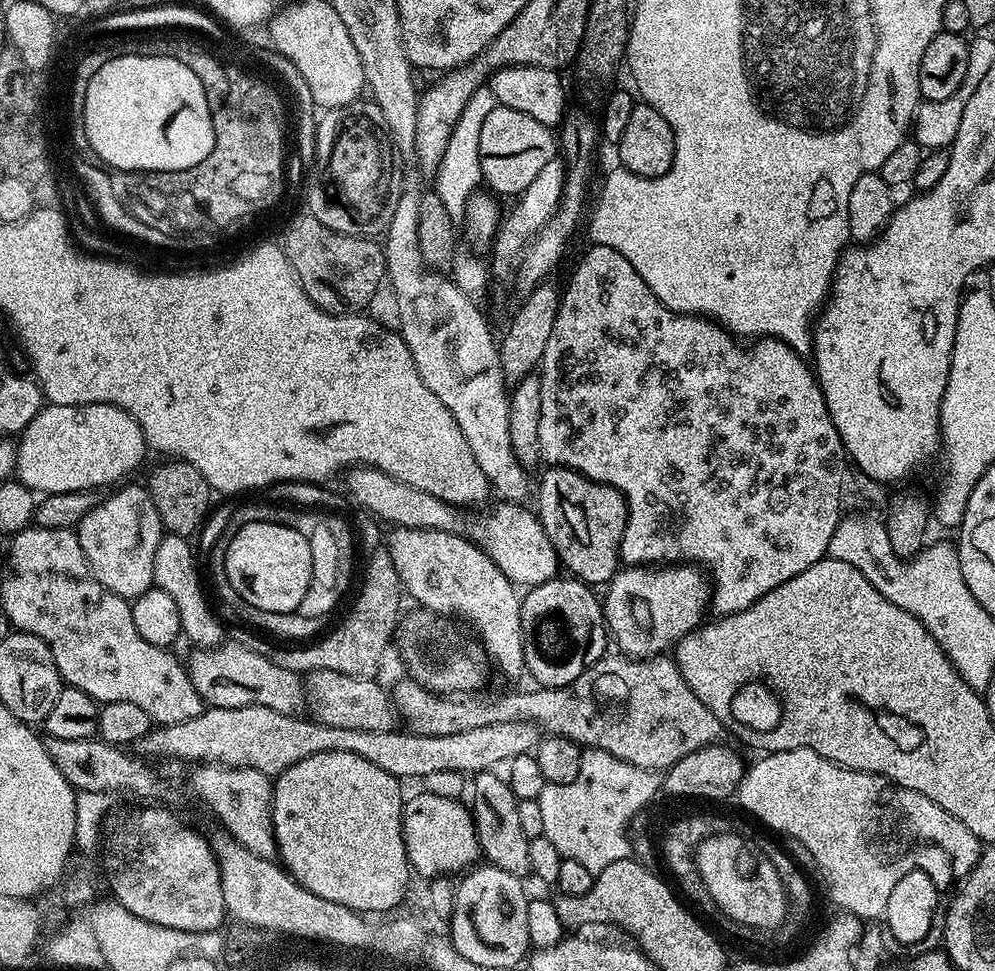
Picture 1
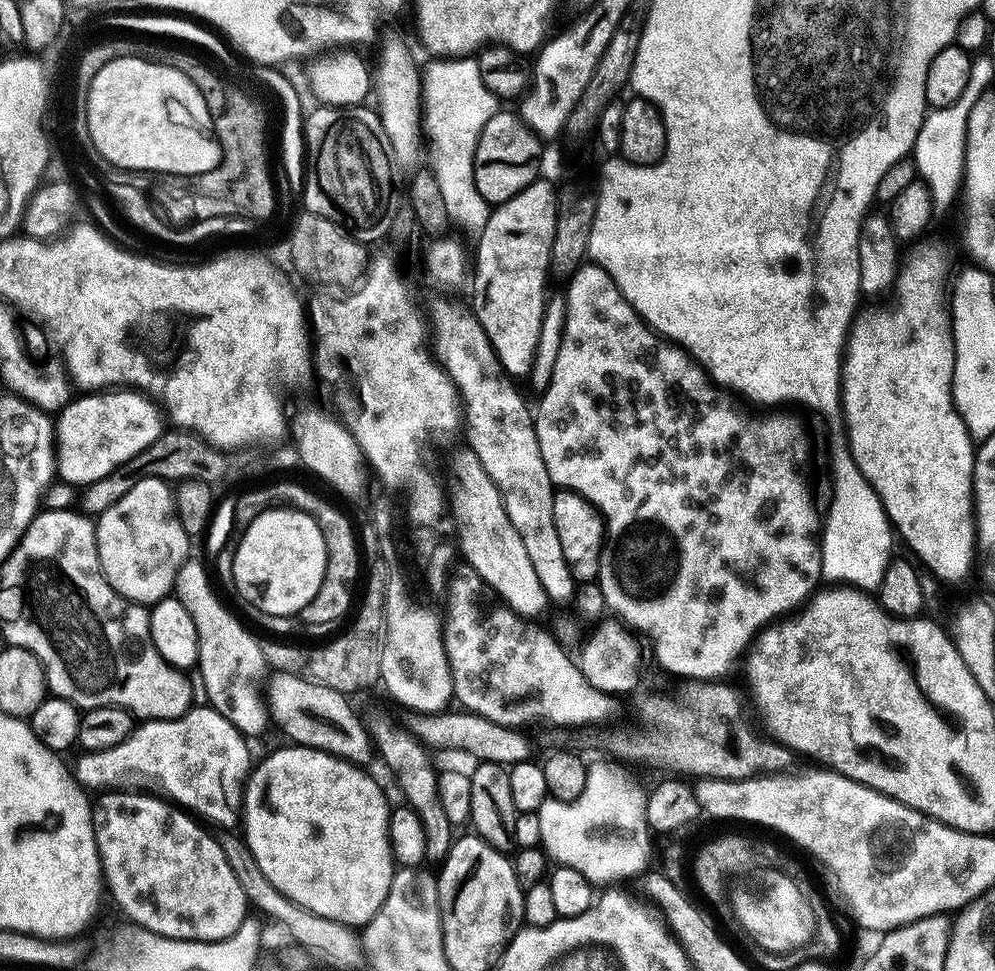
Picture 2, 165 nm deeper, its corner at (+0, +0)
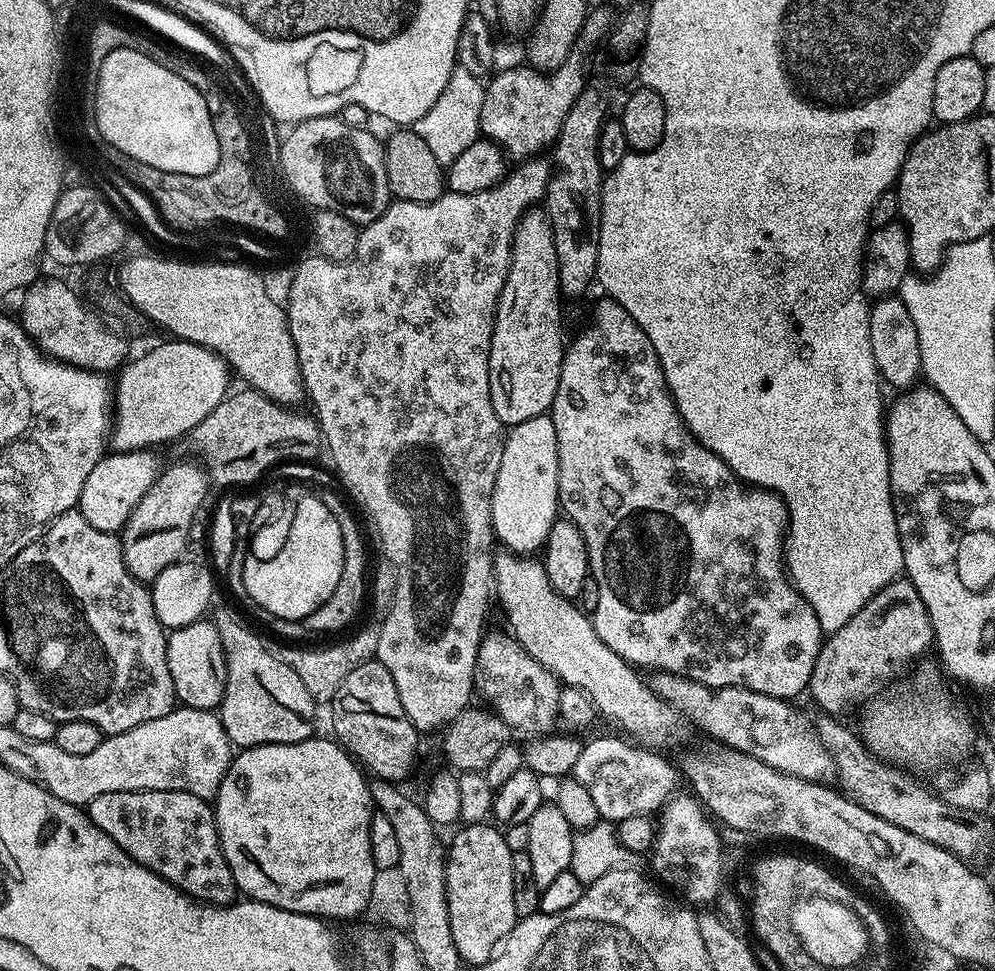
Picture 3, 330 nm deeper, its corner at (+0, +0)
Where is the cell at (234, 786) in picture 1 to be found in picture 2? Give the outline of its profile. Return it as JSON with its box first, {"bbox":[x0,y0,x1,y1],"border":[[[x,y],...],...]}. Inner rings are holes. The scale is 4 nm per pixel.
{"bbox":[74,706,254,830],"border":[[[193,706],[177,720],[149,720],[141,723],[133,727],[131,734],[122,742],[118,742],[118,746],[110,746],[110,750],[101,752],[80,754],[76,760],[76,768],[74,764],[76,779],[88,790],[120,790],[125,786],[157,784],[161,788],[159,791],[169,801],[203,818],[209,825],[217,824],[217,829],[220,830],[235,829],[242,820],[244,786],[248,783],[248,774],[254,759],[252,760],[251,754],[248,753],[249,741],[244,733],[239,732],[225,716],[218,714],[215,708],[203,707]]]}

